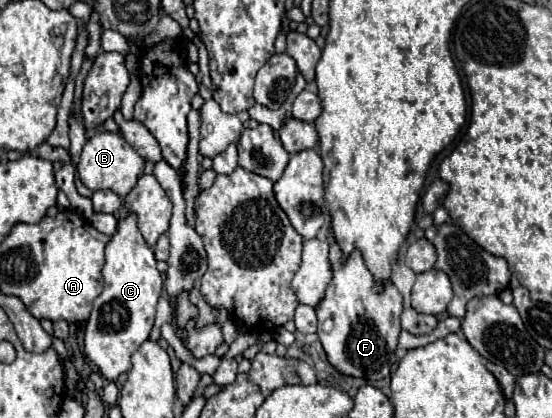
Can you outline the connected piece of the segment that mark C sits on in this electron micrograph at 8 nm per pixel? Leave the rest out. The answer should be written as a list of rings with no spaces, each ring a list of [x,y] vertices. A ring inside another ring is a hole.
[[[135,214],[117,220],[117,230],[105,246],[103,292],[95,298],[85,326],[85,356],[99,368],[103,378],[117,380],[131,368],[131,354],[149,338],[155,322],[155,306],[161,296],[161,274],[151,246],[145,244],[137,228]]]

